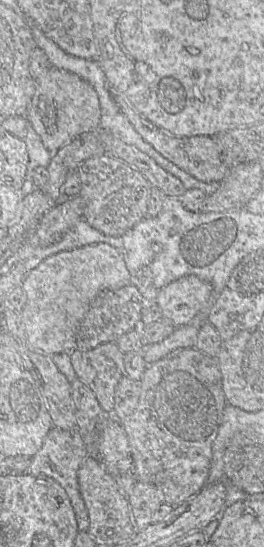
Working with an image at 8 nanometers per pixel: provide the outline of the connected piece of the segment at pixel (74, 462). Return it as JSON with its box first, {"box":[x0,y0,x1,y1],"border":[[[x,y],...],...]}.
{"box":[28,426,89,531],"border":[[[53,426],[42,447],[31,457],[28,469],[32,475],[50,477],[64,488],[74,509],[79,531],[87,531],[89,528],[89,516],[78,483],[78,471],[87,456],[88,452],[78,429],[63,430]]]}

